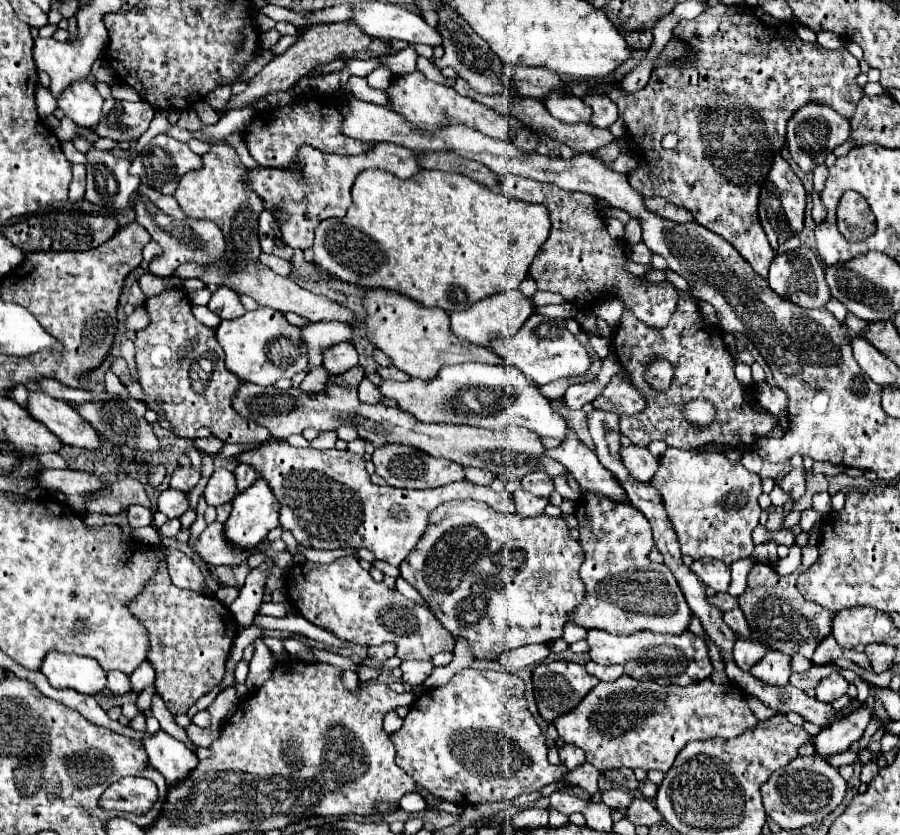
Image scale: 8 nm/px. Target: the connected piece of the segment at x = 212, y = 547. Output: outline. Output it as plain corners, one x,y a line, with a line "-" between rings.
214,522
210,524
196,542
196,552
200,554
200,558
206,564
214,564
214,566
238,566
242,562
248,560
250,554
254,552
244,552
234,548
226,538
224,538
224,526

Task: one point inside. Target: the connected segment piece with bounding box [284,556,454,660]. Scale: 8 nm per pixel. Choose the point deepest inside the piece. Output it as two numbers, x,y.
342,597

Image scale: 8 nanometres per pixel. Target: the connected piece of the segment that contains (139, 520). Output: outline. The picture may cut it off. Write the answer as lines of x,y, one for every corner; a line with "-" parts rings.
130,506
128,508
128,523
131,529
142,528
142,526
150,526
152,524
152,512
144,506

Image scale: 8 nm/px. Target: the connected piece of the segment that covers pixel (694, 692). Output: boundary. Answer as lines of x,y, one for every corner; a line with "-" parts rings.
626,674
614,682
598,682
586,698
568,714
554,718
552,724
558,728
558,734
568,742
586,752
586,760
594,764
600,772
612,768
644,768
644,770
662,770
668,772
676,754
690,740
710,740
710,738
734,738
744,730
758,724
756,716
748,708
746,696
740,688
732,684
714,684
710,678
704,682
692,682
690,686
658,686
646,680
634,680

